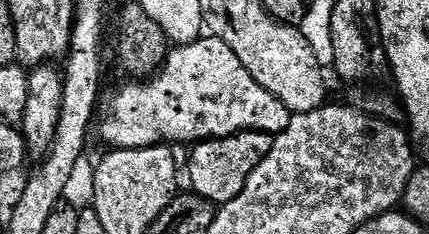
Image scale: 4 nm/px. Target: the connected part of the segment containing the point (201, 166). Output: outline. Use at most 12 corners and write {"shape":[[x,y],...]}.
{"shape":[[246,130],[191,147],[191,193],[234,200],[273,135]]}

